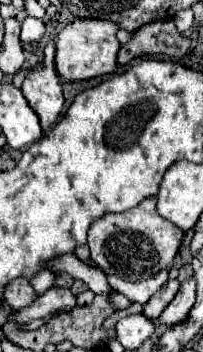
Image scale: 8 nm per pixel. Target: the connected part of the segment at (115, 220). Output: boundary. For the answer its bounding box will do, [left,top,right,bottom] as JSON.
[88,197,182,281]

